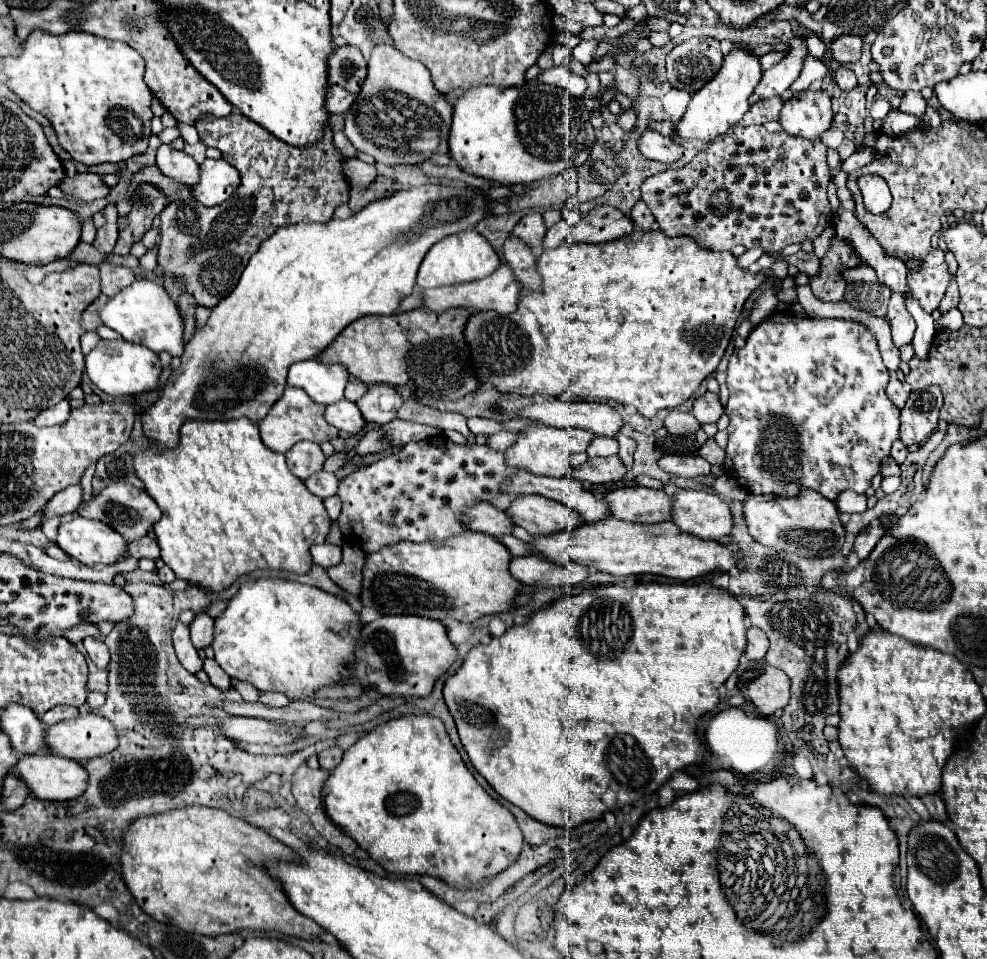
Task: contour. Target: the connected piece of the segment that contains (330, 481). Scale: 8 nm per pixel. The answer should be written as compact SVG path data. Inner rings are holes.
M321 470L321 472L313 474L313 476L309 476L309 478L305 480L305 486L309 488L309 492L313 492L313 494L319 496L321 500L325 500L325 498L337 494L337 490L339 490L339 480L337 480L337 476L335 476L333 472Z

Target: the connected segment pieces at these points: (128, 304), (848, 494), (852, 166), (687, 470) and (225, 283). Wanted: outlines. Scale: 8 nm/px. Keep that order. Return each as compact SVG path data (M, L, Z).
M137 278L131 286L123 288L117 296L99 310L99 316L105 326L115 330L127 342L145 344L155 354L169 352L171 356L181 356L183 352L183 322L177 310L177 304L171 300L161 282L149 278Z
M845 490L835 498L837 510L839 512L863 512L867 508L867 496L865 494L857 494L853 490Z
M863 148L863 150L853 152L853 154L843 162L843 166L841 166L841 168L843 168L845 172L853 172L853 170L857 170L857 168L861 168L861 166L869 164L869 160L873 160L873 150Z
M667 454L659 460L661 468L669 474L675 476L687 476L687 478L697 478L705 476L711 470L711 464L701 458L701 456L679 456L679 454Z
M231 112L225 118L213 114L201 114L195 122L199 138L205 146L217 148L223 158L235 166L241 174L239 188L219 206L205 208L191 196L187 200L173 200L161 212L159 226L159 244L157 244L157 264L159 272L165 276L181 278L181 288L185 288L199 306L213 308L237 286L249 258L259 250L259 244L267 240L277 228L297 222L327 222L333 218L333 210L349 200L349 182L343 174L343 156L333 144L333 128L325 126L323 136L309 146L291 146L269 134L259 124Z

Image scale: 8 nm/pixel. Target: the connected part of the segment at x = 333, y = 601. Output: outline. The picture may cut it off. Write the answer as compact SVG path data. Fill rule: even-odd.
M259 578L241 584L237 594L227 602L227 608L215 618L215 638L213 650L219 666L237 680L247 680L255 684L259 690L283 692L289 700L295 698L313 698L313 690L321 686L337 684L345 678L345 664L353 660L355 640L359 636L361 622L359 616L351 610L351 606L315 586L307 586L301 582L285 580L285 578ZM351 624L355 624L353 632L343 632Z

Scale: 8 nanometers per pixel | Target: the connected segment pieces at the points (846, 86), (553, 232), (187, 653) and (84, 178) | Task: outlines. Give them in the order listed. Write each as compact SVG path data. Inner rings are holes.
M839 66L839 68L837 68L837 72L835 72L835 82L837 82L837 86L839 86L841 90L851 90L851 88L857 86L855 74L853 74L849 68L845 68L845 66Z
M559 220L553 228L547 230L543 246L545 248L557 248L557 246L561 246L563 242L569 240L569 232L571 232L571 226L565 220Z
M177 622L175 630L173 630L173 646L175 646L179 662L189 672L199 672L203 668L203 660L199 658L195 646L189 640L189 626L185 626L183 622Z
M77 172L75 176L65 176L59 182L59 188L83 202L93 202L97 198L103 198L109 194L109 186L103 184L101 176L91 174L91 172Z

